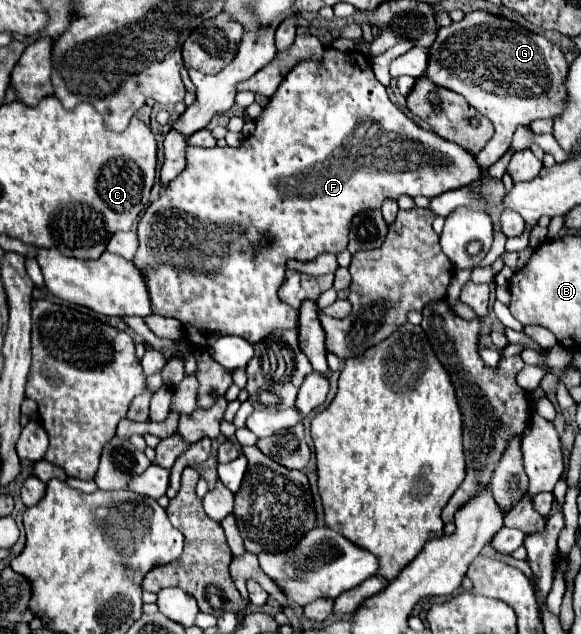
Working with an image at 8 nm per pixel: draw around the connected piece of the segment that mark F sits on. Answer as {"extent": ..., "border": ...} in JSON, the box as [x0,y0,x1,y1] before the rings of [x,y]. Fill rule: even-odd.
{"extent":[132,47,480,343],"border":[[[328,47],[324,51],[324,59],[320,63],[314,61],[302,61],[298,63],[280,83],[278,91],[274,93],[274,97],[270,99],[270,103],[266,105],[264,113],[256,119],[256,133],[252,137],[246,137],[242,141],[242,147],[232,149],[232,147],[212,147],[212,149],[202,149],[202,147],[188,147],[188,155],[186,155],[186,169],[168,183],[166,191],[160,193],[160,197],[146,209],[142,221],[138,223],[138,239],[140,239],[140,247],[136,257],[132,259],[132,263],[136,263],[140,267],[140,271],[146,275],[146,283],[148,283],[148,291],[152,297],[152,311],[156,315],[162,317],[174,317],[178,319],[186,331],[192,329],[200,329],[204,331],[206,339],[214,339],[216,335],[238,335],[244,337],[250,343],[256,343],[264,337],[268,337],[272,331],[276,329],[292,329],[298,325],[298,311],[284,305],[278,299],[278,289],[284,281],[284,271],[286,271],[286,263],[290,259],[296,261],[314,261],[320,253],[340,253],[346,249],[348,245],[348,227],[352,217],[362,211],[362,209],[374,209],[380,207],[384,197],[392,197],[398,199],[400,195],[424,195],[428,199],[452,191],[452,189],[460,189],[470,185],[472,181],[480,179],[480,165],[476,163],[476,159],[462,149],[460,145],[452,143],[452,141],[444,141],[440,135],[426,131],[422,127],[418,127],[410,117],[406,117],[388,97],[386,87],[374,77],[372,67],[370,67],[370,59],[358,51],[350,51],[350,53],[340,53],[334,47]],[[194,223],[202,223],[204,227],[208,227],[208,231],[212,229],[214,237],[190,237],[190,227]],[[264,235],[272,235],[272,243],[268,247],[258,247],[258,243],[262,241]]]}

